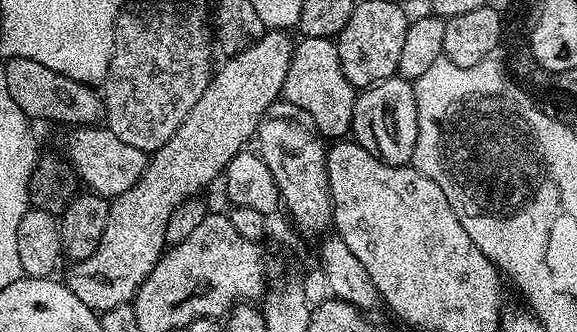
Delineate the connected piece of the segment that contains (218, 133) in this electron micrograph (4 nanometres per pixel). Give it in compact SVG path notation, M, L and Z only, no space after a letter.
M268 29L258 41L242 49L237 55L227 56L224 64L215 68L209 78L202 97L198 97L198 105L186 113L186 121L174 133L162 150L151 152L148 167L142 177L126 193L115 196L108 205L106 233L102 233L102 241L90 257L73 262L68 271L66 282L70 293L82 301L90 310L103 313L131 304L136 298L136 291L146 281L146 277L154 269L161 255L166 250L166 227L170 225L170 217L189 199L199 196L212 182L219 180L230 161L237 153L245 150L253 142L258 125L270 109L270 105L283 96L286 69L290 69L294 39L284 29Z

